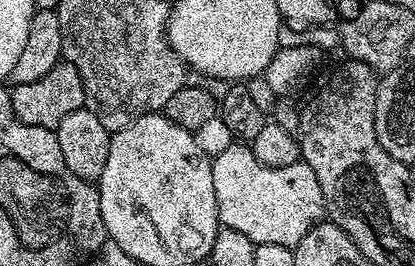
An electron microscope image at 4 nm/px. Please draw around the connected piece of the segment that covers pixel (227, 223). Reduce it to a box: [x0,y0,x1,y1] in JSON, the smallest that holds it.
[211,145,324,249]

